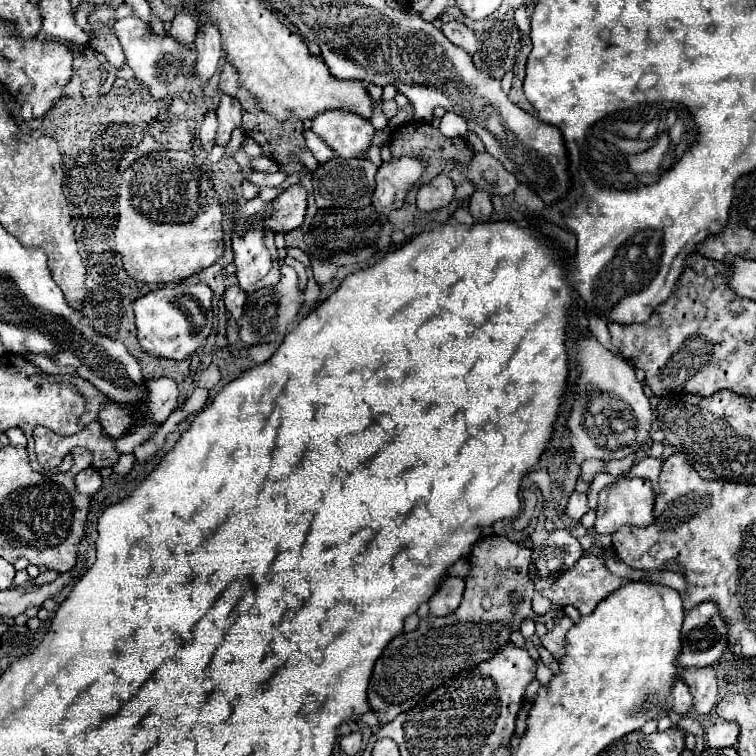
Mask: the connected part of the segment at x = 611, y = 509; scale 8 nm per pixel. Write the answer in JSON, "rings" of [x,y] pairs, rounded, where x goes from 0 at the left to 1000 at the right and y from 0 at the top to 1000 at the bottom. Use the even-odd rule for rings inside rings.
{"rings":[[[832,632],[813,638],[792,656],[784,701],[790,706],[811,706],[829,693],[858,696],[864,690],[864,669],[866,651],[861,635]]]}

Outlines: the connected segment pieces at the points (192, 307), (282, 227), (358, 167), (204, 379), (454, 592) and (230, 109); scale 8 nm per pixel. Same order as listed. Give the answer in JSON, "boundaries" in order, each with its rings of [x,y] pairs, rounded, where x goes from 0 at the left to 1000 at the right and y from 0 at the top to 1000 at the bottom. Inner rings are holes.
{"boundaries":[[[[266,373],[218,378],[194,386],[179,397],[179,431],[181,450],[189,466],[205,474],[245,476],[250,474],[276,444],[282,431],[282,386]]],[[[388,243],[361,265],[361,280],[353,288],[353,302],[361,307],[382,307],[401,296],[406,278],[406,257],[398,243]]],[[[451,206],[438,209],[411,230],[414,233],[414,251],[417,251],[417,270],[422,275],[480,275],[491,270],[491,259],[496,251],[496,228],[499,220],[491,212],[451,212]]],[[[279,481],[271,492],[269,492],[269,497],[266,497],[266,513],[271,513],[271,516],[279,516],[284,508],[290,505],[290,487],[284,484],[284,481]]],[[[589,765],[581,783],[575,788],[570,788],[567,794],[567,812],[573,815],[591,815],[597,810],[602,810],[602,804],[607,804],[610,791],[612,791],[612,780],[615,780],[615,767],[612,765]]],[[[292,127],[290,143],[287,143],[287,156],[290,156],[287,188],[292,193],[298,193],[306,183],[308,169],[313,169],[319,164],[319,138],[316,138],[316,132],[308,130],[308,127]]]]}

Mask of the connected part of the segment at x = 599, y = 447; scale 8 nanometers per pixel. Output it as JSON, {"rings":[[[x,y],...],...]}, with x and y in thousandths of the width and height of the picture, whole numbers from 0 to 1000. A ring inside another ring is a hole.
{"rings":[[[787,447],[766,450],[766,481],[769,495],[763,500],[763,511],[758,511],[758,542],[750,556],[755,569],[755,587],[761,603],[751,614],[747,628],[747,648],[737,675],[747,675],[753,653],[761,648],[761,642],[769,627],[769,615],[776,606],[819,608],[843,598],[856,582],[861,569],[861,534],[851,521],[845,503],[840,500],[837,487],[827,479],[824,471],[803,466]]]}

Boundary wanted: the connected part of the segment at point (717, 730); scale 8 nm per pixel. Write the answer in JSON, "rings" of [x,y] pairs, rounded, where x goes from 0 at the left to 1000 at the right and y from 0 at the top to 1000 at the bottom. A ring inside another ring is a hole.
{"rings":[[[948,952],[935,963],[935,984],[938,989],[956,989],[956,987],[970,987],[978,974],[978,960],[972,955],[959,955]]]}

